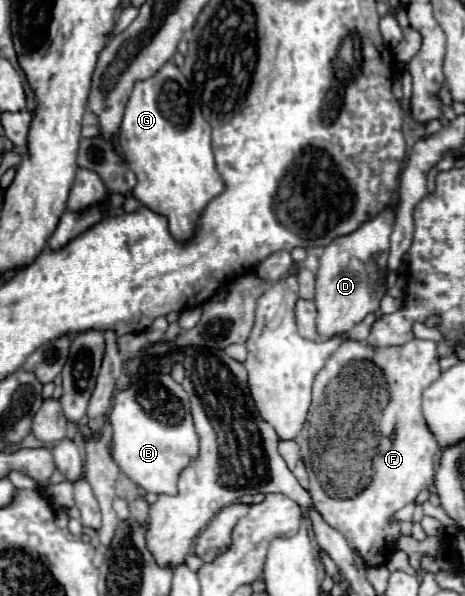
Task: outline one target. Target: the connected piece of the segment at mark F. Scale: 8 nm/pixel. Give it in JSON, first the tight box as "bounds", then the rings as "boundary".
{"bounds":[305,338,441,566],"boundary":[[[415,338],[407,344],[389,348],[343,342],[315,378],[313,402],[305,422],[305,434],[309,438],[309,454],[305,454],[309,494],[313,498],[313,508],[329,526],[347,538],[349,546],[363,558],[365,566],[387,564],[399,538],[393,514],[405,504],[415,502],[421,490],[433,486],[441,450],[421,414],[421,392],[431,386],[439,374],[437,344]]]}

